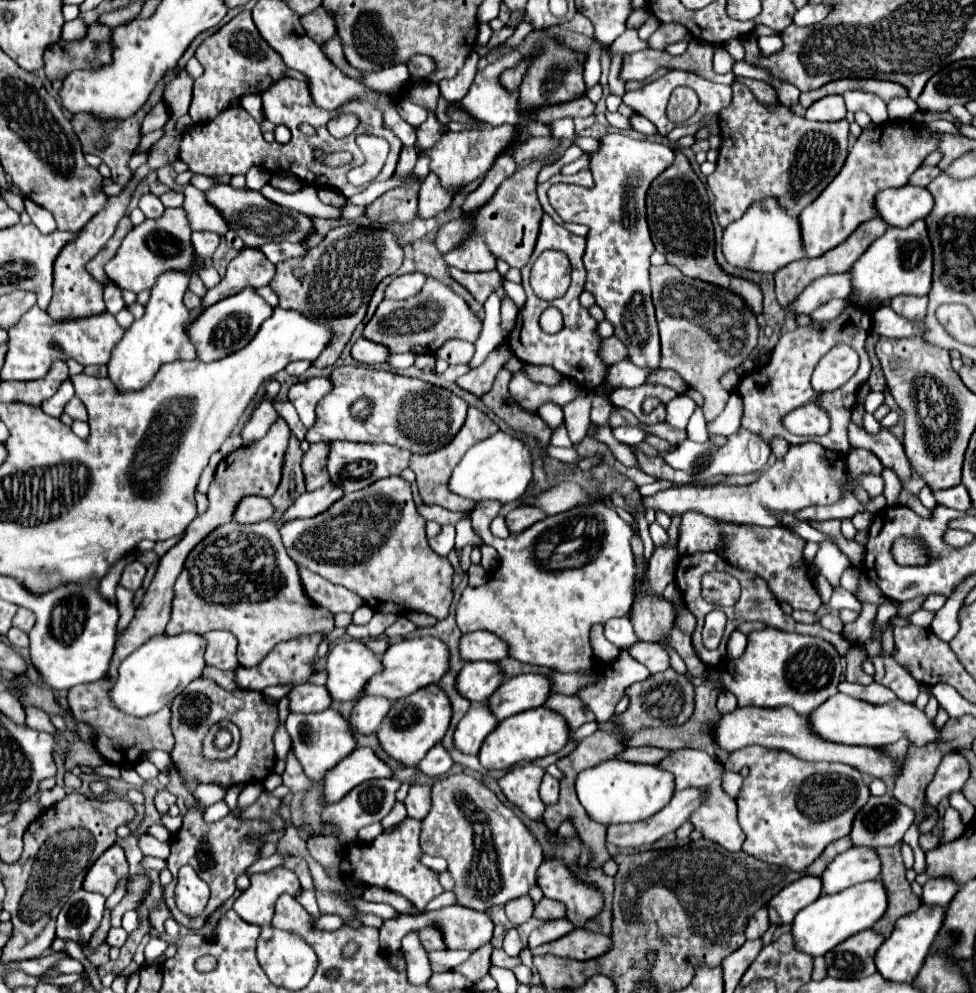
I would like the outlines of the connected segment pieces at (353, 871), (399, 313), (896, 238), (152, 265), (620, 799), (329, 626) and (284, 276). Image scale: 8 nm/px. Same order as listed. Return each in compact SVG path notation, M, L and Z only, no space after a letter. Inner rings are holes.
M404 819L394 833L390 833L390 835L382 833L372 843L360 845L358 861L344 857L344 861L340 865L340 871L346 877L354 877L354 879L362 881L364 885L382 887L382 889L390 889L390 891L402 893L418 909L424 909L428 905L428 901L438 897L444 889L440 887L440 883L436 879L436 871L424 867L418 861L418 857L422 855L420 843L418 843L418 835L420 835L420 821Z
M426 279L422 291L404 301L384 299L374 317L364 327L364 337L376 343L384 343L392 347L392 353L418 353L418 355L434 355L448 339L464 339L474 343L482 331L482 321L472 313L466 301L456 295L448 285Z
M918 219L908 227L890 227L876 239L852 267L852 289L860 303L888 303L896 295L928 295L932 287L932 243L926 221Z
M166 209L160 219L146 219L142 225L134 227L122 241L116 257L106 265L106 275L112 283L122 289L140 293L152 289L156 279L166 271L190 271L196 263L196 253L190 241L190 225L186 211Z
M614 759L582 771L576 779L576 791L582 807L592 819L604 825L636 823L652 817L670 803L674 795L674 775L650 763L630 763Z
M224 523L216 527L212 533L208 533L190 551L184 569L174 585L172 619L168 623L166 633L176 635L192 631L202 635L214 629L228 629L238 637L238 661L242 667L258 665L284 639L296 639L300 635L312 633L328 635L334 629L334 615L328 615L328 611L320 611L320 607L312 607L312 603L308 603L308 597L300 587L296 563L292 563L292 559L288 557L276 523Z
M346 223L334 227L304 257L286 259L276 265L276 279L272 279L270 287L278 293L280 307L296 309L308 315L308 319L316 319L318 323L328 323L334 331L332 343L312 365L332 367L336 363L342 349L350 341L354 329L366 317L366 309L374 289L384 277L394 275L402 265L402 261L404 261L404 249L398 243L398 235L392 233L388 227L374 229L372 235L372 227ZM294 267L304 267L308 275L302 281L298 281L292 275Z

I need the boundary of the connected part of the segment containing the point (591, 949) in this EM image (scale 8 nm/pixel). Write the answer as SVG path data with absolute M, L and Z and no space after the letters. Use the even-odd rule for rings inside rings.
M574 929L572 933L544 943L540 947L532 949L532 955L558 955L558 957L568 957L568 959L576 959L576 961L588 961L588 959L596 959L604 953L608 953L612 947L612 939L608 935L602 933L592 933L586 929Z

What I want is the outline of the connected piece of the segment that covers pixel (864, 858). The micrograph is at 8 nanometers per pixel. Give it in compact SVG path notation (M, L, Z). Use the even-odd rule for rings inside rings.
M852 847L840 853L822 873L822 893L838 893L856 883L878 879L880 857L872 847Z

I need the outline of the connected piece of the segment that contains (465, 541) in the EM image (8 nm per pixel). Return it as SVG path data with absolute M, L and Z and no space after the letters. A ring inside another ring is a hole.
M464 517L456 523L456 547L466 547L466 545L482 547L482 539L474 533L470 517Z

